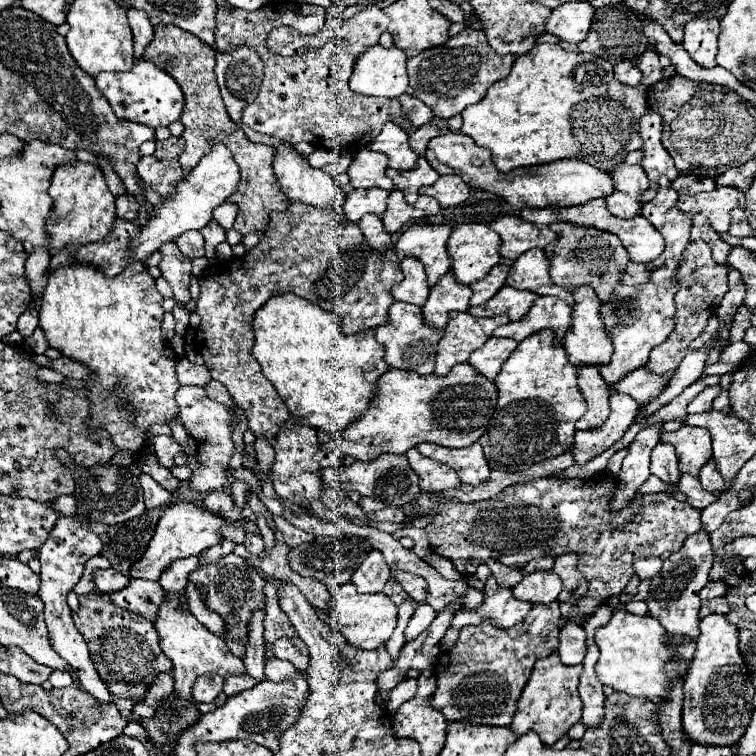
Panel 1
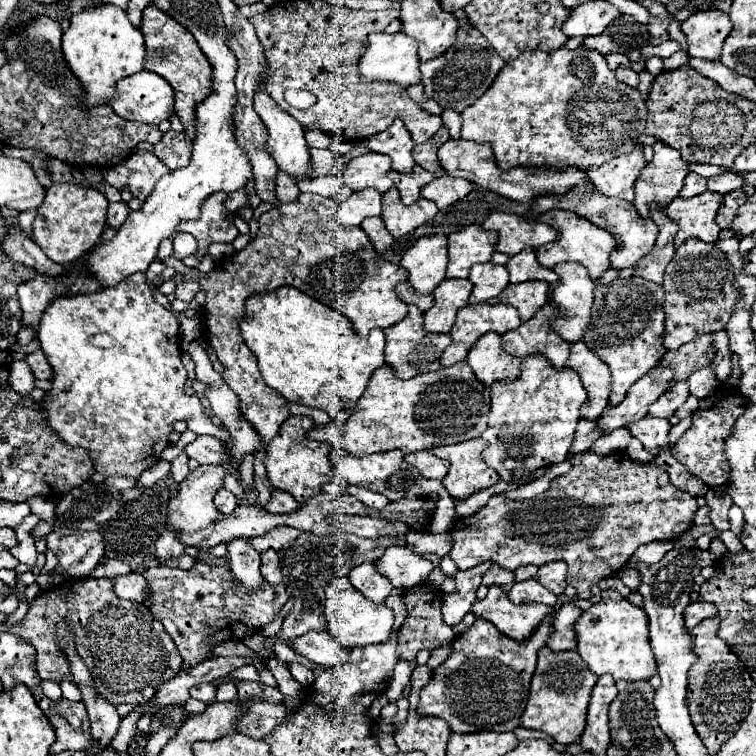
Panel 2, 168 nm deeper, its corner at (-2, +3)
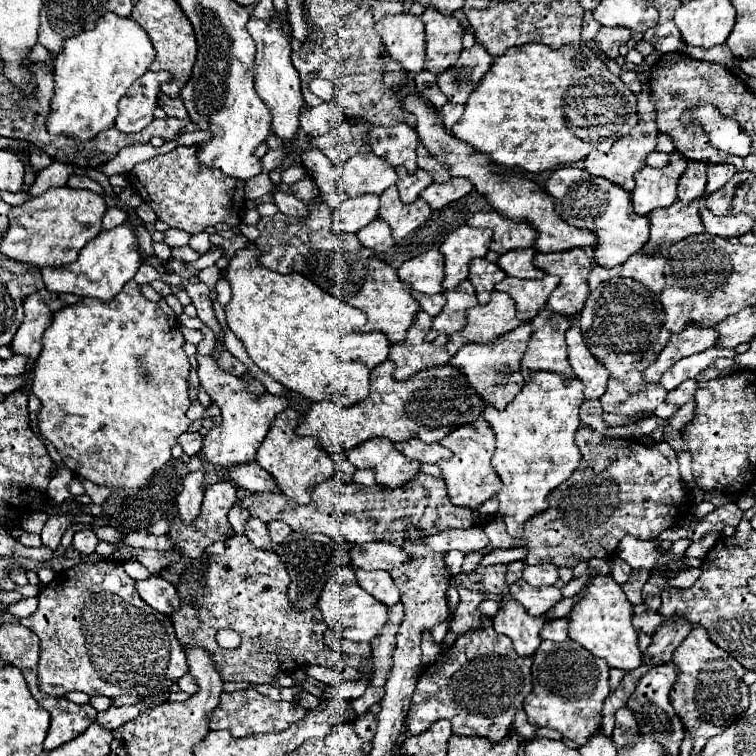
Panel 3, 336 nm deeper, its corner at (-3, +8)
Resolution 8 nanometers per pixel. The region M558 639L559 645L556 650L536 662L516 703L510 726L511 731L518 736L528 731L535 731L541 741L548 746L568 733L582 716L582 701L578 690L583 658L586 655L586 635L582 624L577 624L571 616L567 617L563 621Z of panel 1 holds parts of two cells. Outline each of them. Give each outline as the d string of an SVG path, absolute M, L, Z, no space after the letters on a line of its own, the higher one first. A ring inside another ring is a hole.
M571 616L567 617L560 629L559 645L556 654L563 665L575 666L583 664L586 655L586 635L582 624L577 624Z
M556 650L536 662L516 703L516 710L511 720L511 731L518 736L528 731L535 731L541 741L548 746L553 745L561 736L568 733L582 716L582 701L578 690L582 669L582 664L563 665Z

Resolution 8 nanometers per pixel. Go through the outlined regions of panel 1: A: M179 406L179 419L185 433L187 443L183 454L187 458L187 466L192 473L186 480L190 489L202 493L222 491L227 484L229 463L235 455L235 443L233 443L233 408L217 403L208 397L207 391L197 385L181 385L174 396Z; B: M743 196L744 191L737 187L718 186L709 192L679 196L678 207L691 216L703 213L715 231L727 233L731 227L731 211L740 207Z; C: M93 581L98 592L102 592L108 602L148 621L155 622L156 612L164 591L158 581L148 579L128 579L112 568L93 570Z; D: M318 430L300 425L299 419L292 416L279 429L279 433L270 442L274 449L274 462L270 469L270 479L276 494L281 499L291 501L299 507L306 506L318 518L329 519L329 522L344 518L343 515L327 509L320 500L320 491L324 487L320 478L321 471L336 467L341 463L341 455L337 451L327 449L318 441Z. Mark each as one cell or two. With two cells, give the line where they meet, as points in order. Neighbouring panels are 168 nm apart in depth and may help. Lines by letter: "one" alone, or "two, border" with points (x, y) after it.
A: one
B: one
C: two, border (130, 580), (124, 587), (118, 590), (103, 593)
D: one

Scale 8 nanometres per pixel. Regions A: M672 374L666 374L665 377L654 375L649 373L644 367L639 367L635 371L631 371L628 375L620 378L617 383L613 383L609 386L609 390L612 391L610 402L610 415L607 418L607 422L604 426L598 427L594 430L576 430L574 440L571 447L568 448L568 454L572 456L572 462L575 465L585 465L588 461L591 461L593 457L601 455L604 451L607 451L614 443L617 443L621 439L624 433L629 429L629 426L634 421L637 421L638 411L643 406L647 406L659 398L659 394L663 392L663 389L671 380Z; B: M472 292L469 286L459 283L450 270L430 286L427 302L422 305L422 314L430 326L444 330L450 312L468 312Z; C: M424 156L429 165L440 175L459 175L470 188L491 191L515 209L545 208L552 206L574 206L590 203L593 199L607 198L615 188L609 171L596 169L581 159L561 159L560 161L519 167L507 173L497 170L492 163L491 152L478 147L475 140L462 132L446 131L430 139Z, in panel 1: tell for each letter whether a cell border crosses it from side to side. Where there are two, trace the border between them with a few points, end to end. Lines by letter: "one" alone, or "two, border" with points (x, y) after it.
A: two, border (612, 392), (628, 394), (642, 407)
B: one
C: one

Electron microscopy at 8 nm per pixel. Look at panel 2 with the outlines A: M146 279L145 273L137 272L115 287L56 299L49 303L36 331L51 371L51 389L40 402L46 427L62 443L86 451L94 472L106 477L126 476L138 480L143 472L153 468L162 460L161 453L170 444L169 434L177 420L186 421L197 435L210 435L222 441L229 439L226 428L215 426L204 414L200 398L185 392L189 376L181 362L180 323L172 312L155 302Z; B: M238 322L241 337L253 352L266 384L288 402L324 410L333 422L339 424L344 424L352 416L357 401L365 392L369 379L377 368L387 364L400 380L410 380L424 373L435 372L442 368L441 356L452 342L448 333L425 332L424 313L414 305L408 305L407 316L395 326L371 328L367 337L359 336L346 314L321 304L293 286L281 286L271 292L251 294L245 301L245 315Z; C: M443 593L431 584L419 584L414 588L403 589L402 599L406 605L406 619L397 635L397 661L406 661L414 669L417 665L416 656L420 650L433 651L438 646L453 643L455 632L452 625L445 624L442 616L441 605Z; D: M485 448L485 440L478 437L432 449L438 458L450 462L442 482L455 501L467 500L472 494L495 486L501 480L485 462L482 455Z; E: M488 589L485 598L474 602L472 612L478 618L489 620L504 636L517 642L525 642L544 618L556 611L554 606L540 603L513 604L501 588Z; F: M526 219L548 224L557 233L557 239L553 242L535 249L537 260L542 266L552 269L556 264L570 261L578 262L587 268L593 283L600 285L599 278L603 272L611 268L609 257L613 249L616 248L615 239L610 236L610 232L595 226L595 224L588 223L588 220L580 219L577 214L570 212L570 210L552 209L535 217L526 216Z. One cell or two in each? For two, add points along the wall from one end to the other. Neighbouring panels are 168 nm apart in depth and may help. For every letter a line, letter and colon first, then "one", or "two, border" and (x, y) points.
A: one
B: two, border (385, 328), (382, 332), (385, 336), (383, 358), (386, 363)
C: one
D: one
E: one
F: one

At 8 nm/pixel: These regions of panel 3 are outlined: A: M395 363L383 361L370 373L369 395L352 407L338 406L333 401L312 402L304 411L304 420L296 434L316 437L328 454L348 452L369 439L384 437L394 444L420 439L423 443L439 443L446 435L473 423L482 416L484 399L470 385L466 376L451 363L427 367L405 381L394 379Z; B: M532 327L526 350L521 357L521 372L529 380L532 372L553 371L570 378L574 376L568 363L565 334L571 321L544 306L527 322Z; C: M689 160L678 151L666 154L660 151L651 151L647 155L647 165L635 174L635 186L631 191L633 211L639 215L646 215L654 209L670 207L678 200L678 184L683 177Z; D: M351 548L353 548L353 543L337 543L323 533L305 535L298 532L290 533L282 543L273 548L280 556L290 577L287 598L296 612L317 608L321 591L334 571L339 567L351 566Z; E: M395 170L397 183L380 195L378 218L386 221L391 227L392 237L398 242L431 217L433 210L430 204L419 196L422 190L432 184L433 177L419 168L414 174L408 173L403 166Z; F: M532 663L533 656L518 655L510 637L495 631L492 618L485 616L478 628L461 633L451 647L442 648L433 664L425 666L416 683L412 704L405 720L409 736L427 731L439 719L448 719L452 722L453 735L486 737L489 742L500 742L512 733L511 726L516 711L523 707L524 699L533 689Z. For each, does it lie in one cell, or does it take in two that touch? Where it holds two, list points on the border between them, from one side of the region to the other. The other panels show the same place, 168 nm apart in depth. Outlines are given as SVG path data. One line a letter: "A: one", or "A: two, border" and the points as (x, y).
A: one
B: one
C: two, border (670, 154), (670, 158), (664, 166), (653, 167), (647, 164)
D: one
E: two, border (395, 184), (398, 189), (399, 198), (404, 203), (412, 202), (419, 198)
F: one

